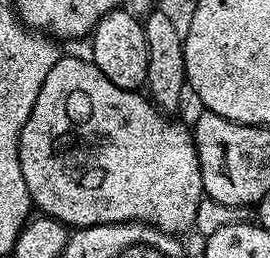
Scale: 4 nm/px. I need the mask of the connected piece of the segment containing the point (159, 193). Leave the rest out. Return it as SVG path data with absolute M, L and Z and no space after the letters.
M62 55L61 59L51 66L51 74L43 81L43 90L39 90L39 98L35 98L35 106L19 134L19 166L23 170L23 182L27 182L29 199L32 207L38 213L58 220L59 223L68 226L70 229L86 228L87 226L99 226L100 224L122 224L128 220L136 220L146 224L152 224L160 232L170 234L182 234L190 231L195 222L195 214L199 210L199 202L205 196L203 178L199 170L199 158L197 148L193 144L193 134L188 127L176 124L164 111L161 111L148 95L132 88L120 88L107 78L93 64L92 59L80 60L77 56Z

